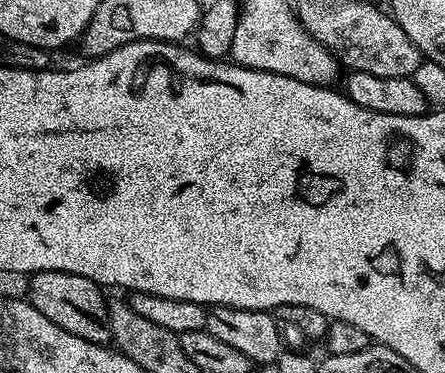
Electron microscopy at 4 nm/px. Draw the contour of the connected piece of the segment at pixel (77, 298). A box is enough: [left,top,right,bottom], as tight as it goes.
[27,271,112,345]

